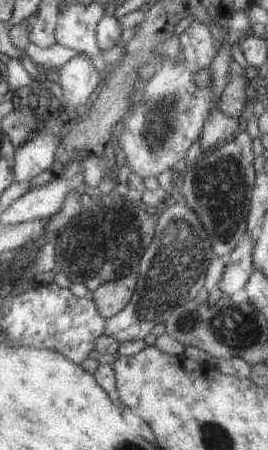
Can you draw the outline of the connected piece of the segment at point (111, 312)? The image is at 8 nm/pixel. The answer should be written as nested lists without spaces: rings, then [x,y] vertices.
[[[134,271],[128,277],[110,281],[102,287],[98,287],[94,293],[94,301],[100,309],[100,315],[104,315],[104,319],[112,319],[116,315],[120,315],[132,301],[136,295],[136,285],[138,285],[138,273]]]

